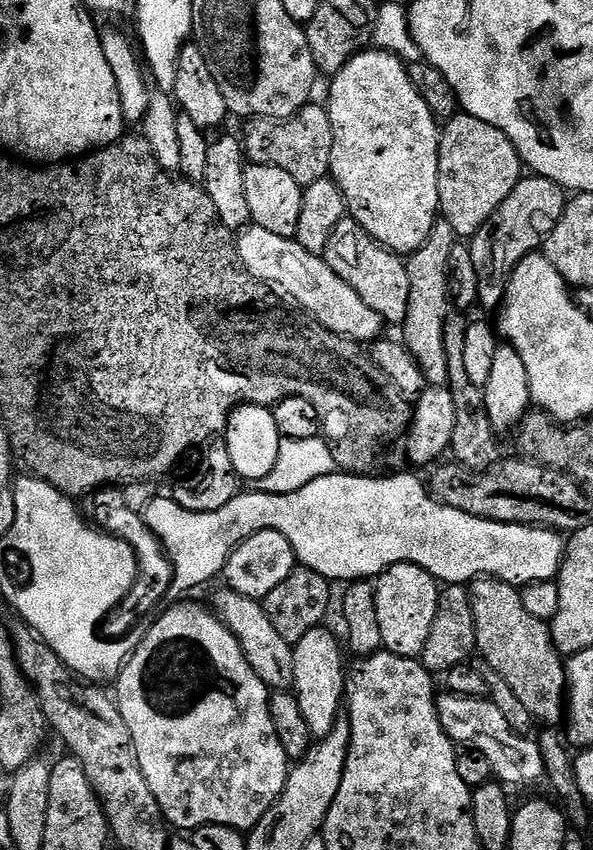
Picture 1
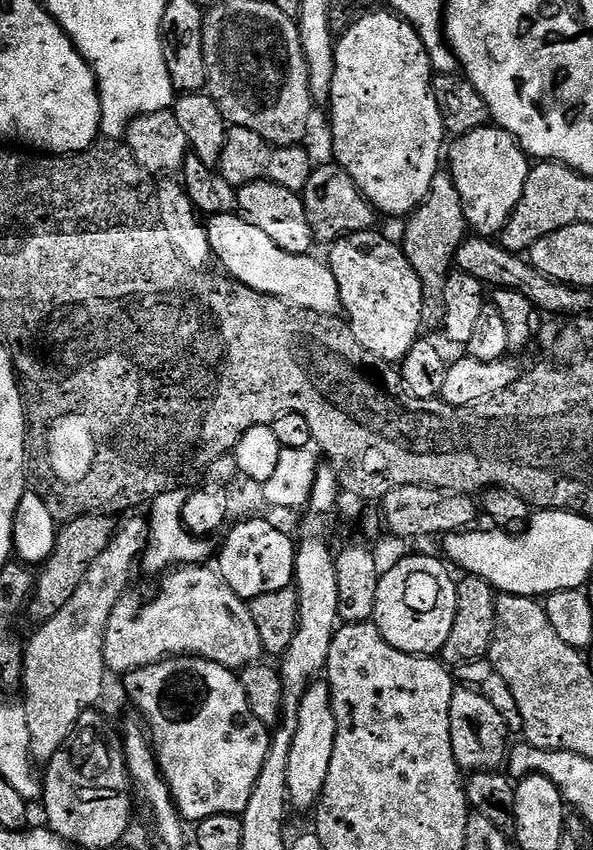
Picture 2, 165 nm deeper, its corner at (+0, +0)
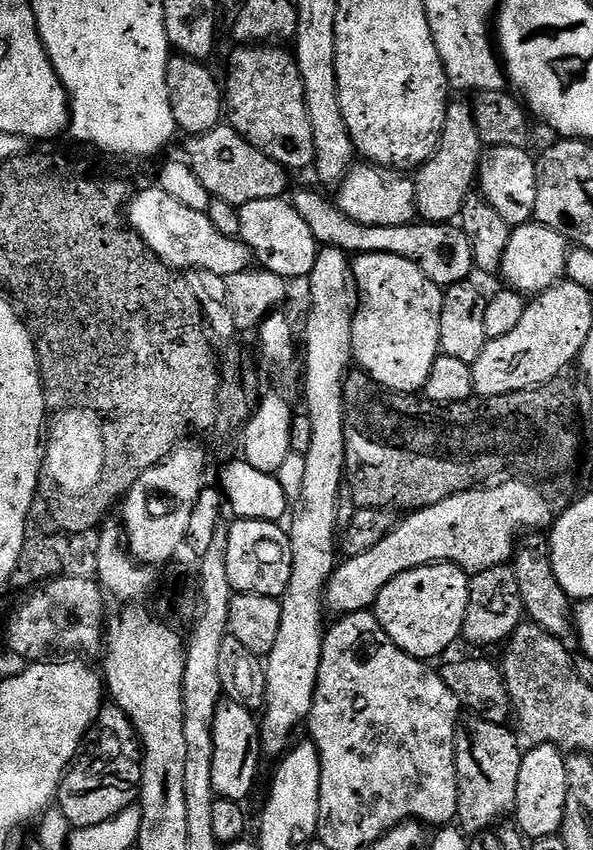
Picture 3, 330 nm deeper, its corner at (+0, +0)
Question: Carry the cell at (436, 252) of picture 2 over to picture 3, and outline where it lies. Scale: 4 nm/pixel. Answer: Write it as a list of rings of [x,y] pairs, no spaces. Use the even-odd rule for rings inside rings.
[[[449,103],[444,119],[444,129],[432,157],[415,169],[416,214],[429,224],[446,224],[455,221],[468,196],[473,195],[478,180],[482,145],[478,128],[474,126],[474,114],[467,103]]]

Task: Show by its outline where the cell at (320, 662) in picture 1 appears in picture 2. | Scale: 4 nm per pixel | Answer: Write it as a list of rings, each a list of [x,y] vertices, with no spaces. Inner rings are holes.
[[[313,682],[298,706],[298,730],[294,734],[294,746],[290,746],[290,770],[286,770],[288,798],[293,809],[315,809],[326,786],[326,774],[330,774],[330,758],[334,758],[336,723],[332,709],[332,691],[327,683]]]

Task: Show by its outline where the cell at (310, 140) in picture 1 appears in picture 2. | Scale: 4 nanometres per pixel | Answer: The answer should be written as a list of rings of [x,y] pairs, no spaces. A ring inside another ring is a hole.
[[[229,127],[218,165],[218,175],[223,183],[234,189],[246,186],[250,182],[269,180],[278,186],[286,186],[286,190],[291,192],[303,193],[306,182],[310,182],[310,174],[314,167],[314,161],[308,157],[306,149],[304,146],[278,148],[254,134],[254,130]]]

